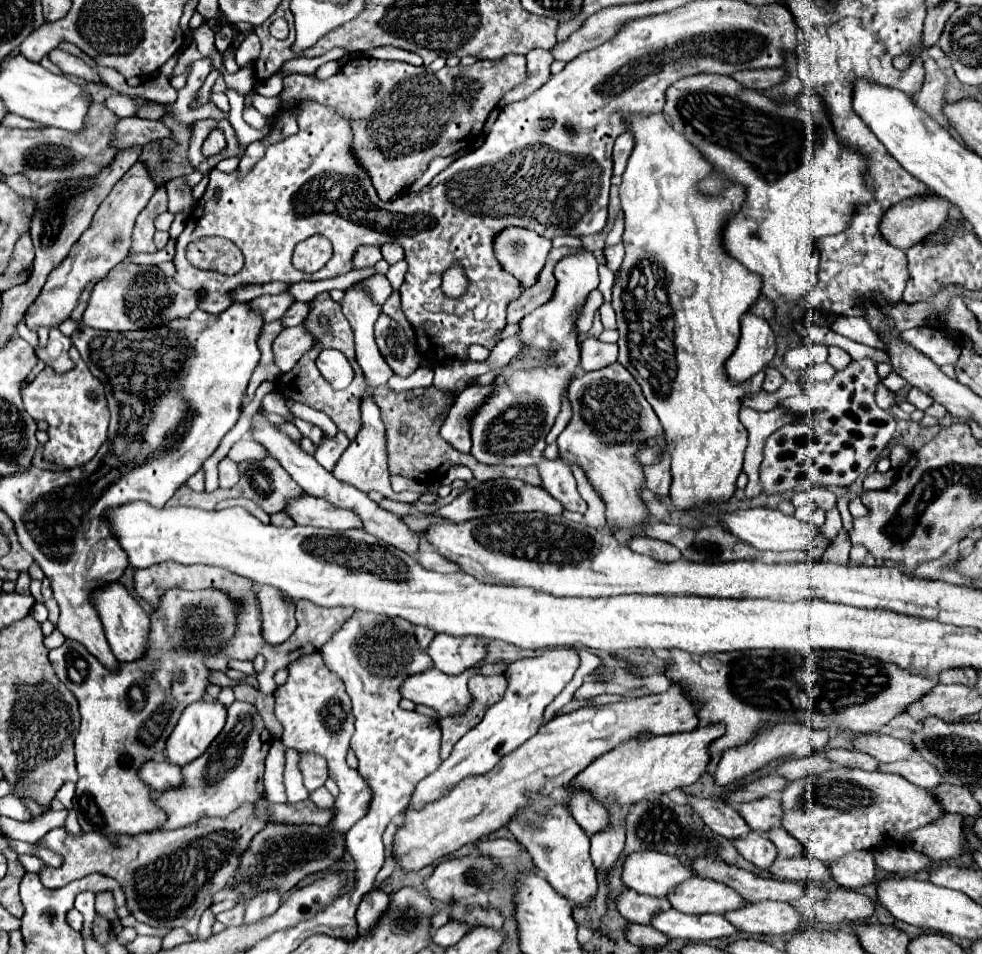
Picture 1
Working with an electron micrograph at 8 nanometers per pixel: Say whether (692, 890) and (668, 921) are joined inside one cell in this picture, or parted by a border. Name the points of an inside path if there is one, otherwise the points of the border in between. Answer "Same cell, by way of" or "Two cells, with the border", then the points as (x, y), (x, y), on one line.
Two cells, with the border (673, 909), (678, 910), (678, 912), (683, 912), (684, 914), (693, 914), (696, 916), (702, 914), (724, 915)

